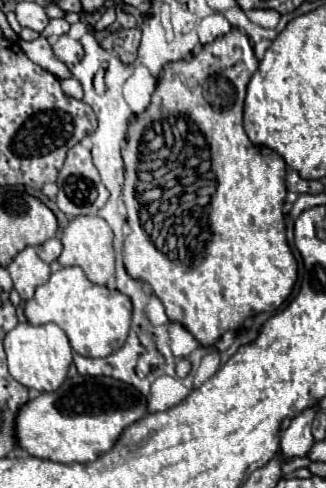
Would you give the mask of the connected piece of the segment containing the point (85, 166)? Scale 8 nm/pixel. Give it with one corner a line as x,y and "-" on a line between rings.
74,145
68,155
66,155
66,161
64,161
64,167
60,169
58,173
58,179
56,179
56,185
58,185
58,197
56,197
56,205
60,207
60,211
64,211
66,215
96,215
98,209
104,207
104,203
108,201
110,193
108,189
104,187
104,183
100,181
100,175
98,175
98,169
94,167
92,163
92,155
86,147
82,145

